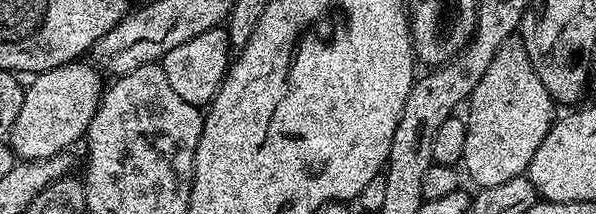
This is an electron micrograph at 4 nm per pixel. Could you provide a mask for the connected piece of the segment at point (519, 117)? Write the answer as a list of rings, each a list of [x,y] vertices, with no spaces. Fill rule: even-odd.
[[[518,34],[512,35],[498,48],[486,74],[482,76],[468,99],[465,124],[467,126],[466,145],[463,151],[463,169],[466,168],[471,180],[478,188],[498,186],[510,178],[523,175],[533,160],[534,151],[542,144],[542,139],[552,127],[556,113],[556,103],[538,78],[533,64],[529,61],[524,41]]]

